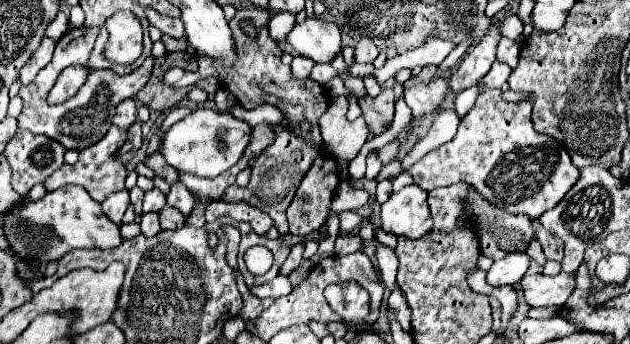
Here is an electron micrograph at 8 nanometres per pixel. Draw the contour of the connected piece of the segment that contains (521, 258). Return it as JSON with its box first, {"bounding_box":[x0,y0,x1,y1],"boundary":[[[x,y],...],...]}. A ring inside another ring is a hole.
{"bounding_box":[486,252,530,286],"boundary":[[[514,252],[506,254],[506,258],[496,260],[492,268],[488,270],[486,280],[492,286],[504,286],[504,284],[518,284],[522,276],[526,274],[530,266],[530,256],[526,252]]]}

